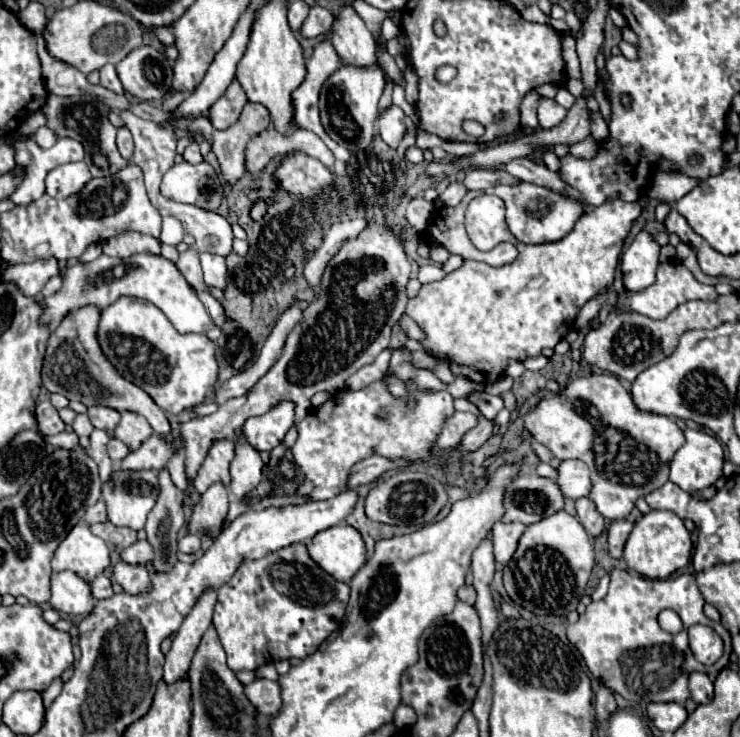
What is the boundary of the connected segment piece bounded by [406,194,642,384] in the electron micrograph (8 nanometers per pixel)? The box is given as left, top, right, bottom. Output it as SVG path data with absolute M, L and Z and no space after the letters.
M482 194L474 198L466 210L466 232L470 240L478 242L482 232L488 232L484 236L488 248L494 248L498 242L510 242L518 248L518 258L512 264L500 268L492 268L484 262L466 260L462 268L450 272L444 280L424 284L418 296L408 300L406 314L426 332L426 340L422 344L432 350L436 360L446 360L454 374L462 374L474 382L494 382L504 374L504 368L510 360L524 362L530 356L538 356L542 348L554 348L570 332L580 308L594 296L612 288L624 238L628 236L640 212L642 210L638 202L630 204L620 198L614 198L604 202L602 206L584 212L566 238L552 244L530 246L520 244L506 228L504 202L496 196Z

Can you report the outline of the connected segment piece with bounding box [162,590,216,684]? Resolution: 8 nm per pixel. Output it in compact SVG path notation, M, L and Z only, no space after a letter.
M206 590L190 610L190 614L184 618L176 638L172 640L172 648L166 654L164 662L164 682L176 684L188 678L190 660L194 656L194 650L204 634L204 630L212 624L212 612L216 604L216 590Z

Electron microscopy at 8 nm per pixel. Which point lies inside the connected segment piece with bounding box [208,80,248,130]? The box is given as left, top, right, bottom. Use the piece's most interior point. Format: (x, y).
(224, 112)

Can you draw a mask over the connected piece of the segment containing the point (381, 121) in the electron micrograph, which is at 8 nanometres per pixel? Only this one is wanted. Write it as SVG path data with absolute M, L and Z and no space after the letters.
M392 104L384 112L380 112L378 120L376 120L376 128L378 128L380 138L390 148L398 148L398 144L400 144L400 140L404 136L404 130L406 130L402 108L398 108L396 104Z

